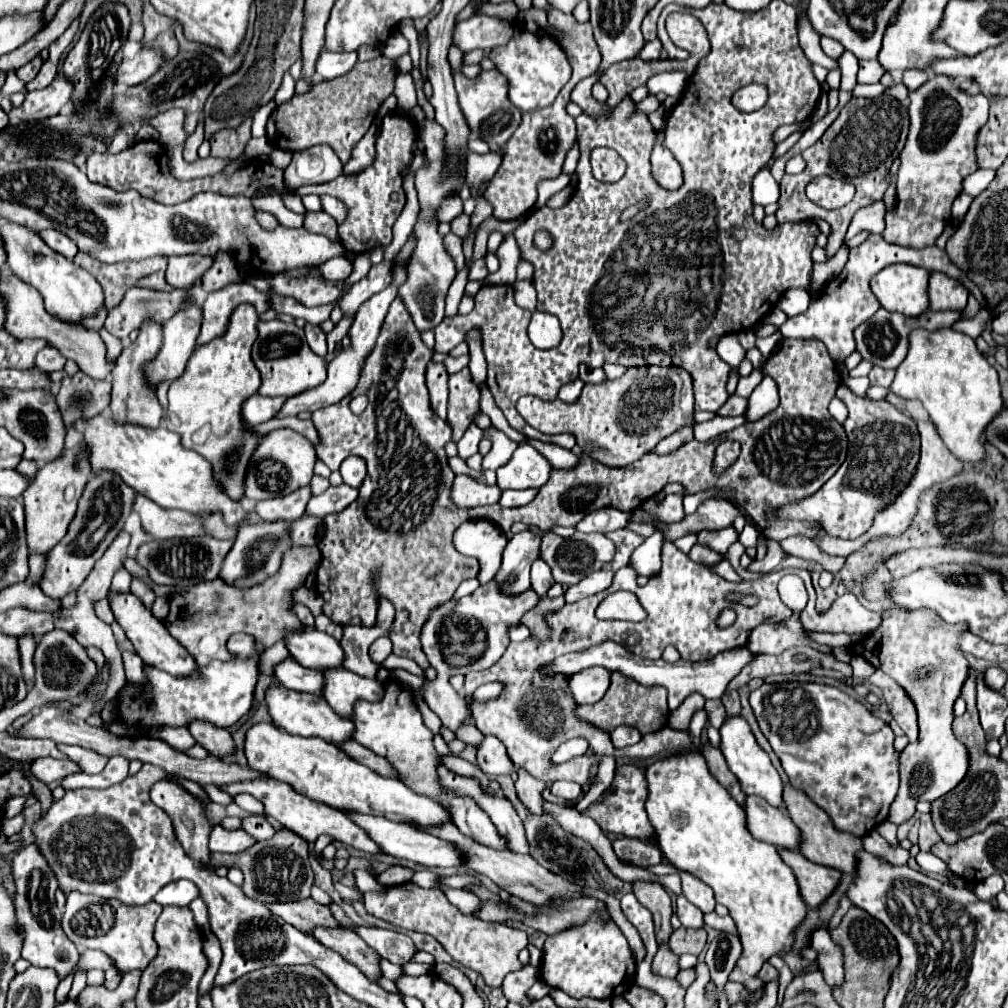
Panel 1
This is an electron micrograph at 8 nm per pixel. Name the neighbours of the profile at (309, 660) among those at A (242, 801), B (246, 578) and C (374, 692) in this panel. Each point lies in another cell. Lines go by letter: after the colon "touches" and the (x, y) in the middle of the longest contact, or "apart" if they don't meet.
A: apart
B: apart
C: touches (332, 668)

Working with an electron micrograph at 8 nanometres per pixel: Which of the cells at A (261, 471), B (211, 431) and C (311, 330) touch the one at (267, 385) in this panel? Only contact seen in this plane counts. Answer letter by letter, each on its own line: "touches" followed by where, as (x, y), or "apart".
A: apart
B: touches (253, 359)
C: touches (309, 345)

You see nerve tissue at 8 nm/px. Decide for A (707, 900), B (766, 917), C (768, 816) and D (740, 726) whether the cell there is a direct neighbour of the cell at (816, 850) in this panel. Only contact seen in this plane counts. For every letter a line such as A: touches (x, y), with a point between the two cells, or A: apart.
A: apart
B: apart
C: touches (794, 825)
D: touches (782, 796)

